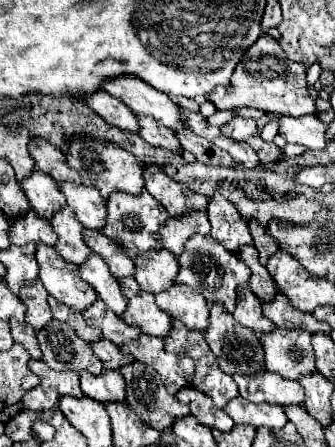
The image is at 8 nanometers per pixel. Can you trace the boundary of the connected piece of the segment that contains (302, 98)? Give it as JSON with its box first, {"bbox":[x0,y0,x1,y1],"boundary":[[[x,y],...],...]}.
{"bbox":[212,34,316,116],"boundary":[[[262,34],[242,56],[240,64],[236,66],[232,74],[232,88],[226,92],[224,88],[216,88],[212,100],[220,110],[230,110],[238,106],[250,106],[258,108],[264,112],[274,112],[274,114],[288,114],[288,116],[304,116],[304,114],[314,114],[316,104],[306,90],[306,80],[296,82],[292,74],[284,74],[284,50],[280,48],[280,42],[272,38],[270,34]]]}

